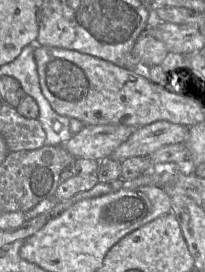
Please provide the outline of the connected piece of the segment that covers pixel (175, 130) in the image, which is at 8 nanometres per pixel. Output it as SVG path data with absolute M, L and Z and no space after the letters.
M165 120L138 127L109 158L122 162L131 157L150 157L165 145L185 142L188 137L188 128Z

